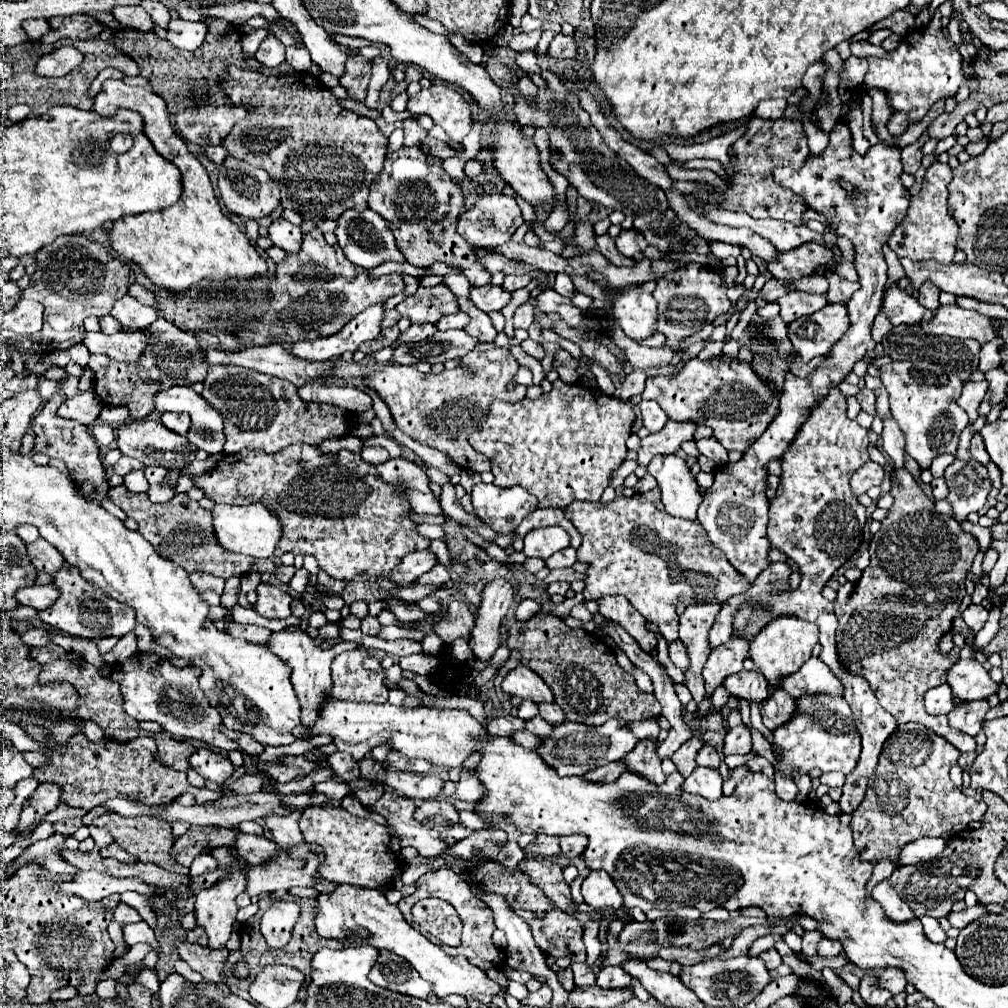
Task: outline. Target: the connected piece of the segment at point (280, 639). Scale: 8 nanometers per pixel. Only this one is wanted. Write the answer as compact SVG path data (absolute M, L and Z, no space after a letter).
M286 626L284 630L278 630L278 632L272 632L270 636L270 644L268 648L278 654L278 658L282 658L290 668L292 668L292 686L300 698L300 704L302 704L302 726L298 730L294 730L294 736L296 738L304 738L304 728L312 726L316 722L316 716L318 716L318 708L322 706L322 700L326 698L326 694L330 694L330 688L332 688L332 680L330 680L330 664L332 660L338 656L338 652L351 651L357 648L357 644L352 641L340 641L332 650L322 650L316 646L314 638L308 636L300 626Z

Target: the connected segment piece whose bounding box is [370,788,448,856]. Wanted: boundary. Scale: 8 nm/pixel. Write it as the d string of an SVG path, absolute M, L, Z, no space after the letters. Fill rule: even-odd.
M386 788L382 798L374 806L370 806L370 810L380 812L388 820L390 836L394 828L394 832L402 840L402 846L414 846L422 856L438 856L448 848L436 830L422 826L414 818L416 804L412 798L404 798Z

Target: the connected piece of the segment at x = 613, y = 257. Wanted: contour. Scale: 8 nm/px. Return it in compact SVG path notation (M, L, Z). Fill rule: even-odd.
M604 234L604 236L596 236L596 244L598 244L600 252L602 252L614 266L626 266L626 268L632 268L632 266L636 264L636 260L626 258L626 256L622 256L622 254L618 252L614 240L612 240L608 234Z

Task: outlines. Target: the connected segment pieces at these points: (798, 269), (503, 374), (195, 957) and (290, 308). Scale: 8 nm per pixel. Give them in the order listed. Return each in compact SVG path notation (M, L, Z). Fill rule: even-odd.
M808 242L806 246L798 246L798 250L780 252L778 262L766 262L766 270L774 278L796 280L802 276L812 276L818 266L834 266L832 252L818 242Z
M494 348L494 350L486 350L486 352L482 352L482 350L472 350L472 352L468 352L468 354L466 354L466 356L464 356L458 364L456 364L456 368L452 368L452 370L442 370L440 374L432 374L432 372L430 372L430 374L424 374L424 372L418 372L416 368L412 368L412 366L398 366L398 364L394 364L394 366L384 366L382 370L378 370L378 372L370 374L364 382L366 382L370 388L374 388L374 390L382 396L382 400L388 404L388 408L390 408L390 412L392 412L392 416L394 416L396 426L398 426L402 432L406 432L410 438L418 440L420 444L426 444L426 446L430 446L430 448L436 448L436 450L444 452L444 454L446 454L448 458L452 458L452 460L454 460L460 468L464 468L464 470L468 470L468 472L480 472L480 474L482 474L482 472L490 470L490 460L488 460L484 454L476 452L476 450L470 446L470 442L468 442L468 438L466 438L466 430L472 430L472 432L474 432L474 430L478 430L478 426L482 424L480 420L484 420L484 418L486 418L486 414L490 412L490 402L494 402L494 400L504 400L504 402L520 402L520 400L524 400L524 396L526 396L526 386L520 386L520 384L516 384L516 382L514 382L514 376L516 376L518 368L520 368L520 366L518 366L518 362L514 360L514 356L510 354L510 350L508 350L508 348ZM454 406L456 406L456 408L460 408L458 412L462 412L464 416L466 416L466 414L470 414L470 418L472 418L472 420L470 420L470 418L464 418L464 416L462 416L462 418L456 418L456 420L454 420L452 416L444 416L444 412L446 412L446 410L450 412Z
M176 938L174 942L178 946L180 958L186 960L188 966L192 970L196 970L206 982L214 982L214 984L226 982L226 978L222 976L222 970L224 970L226 958L228 958L226 948L222 948L222 950L206 950L200 944L190 944L190 942L180 940L180 938Z
M316 228L304 234L304 244L298 252L288 254L286 260L276 266L276 282L268 286L272 296L270 310L258 322L242 326L238 334L246 346L266 346L278 338L288 342L316 340L336 334L364 308L386 302L390 296L396 296L402 290L404 280L398 272L370 278L368 270L354 266L338 246L328 246L322 232Z

